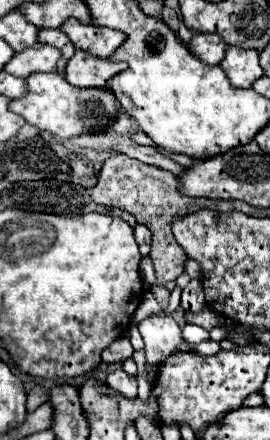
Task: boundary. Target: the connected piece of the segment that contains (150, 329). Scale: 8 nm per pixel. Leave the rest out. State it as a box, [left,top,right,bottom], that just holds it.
[136,314,186,400]

